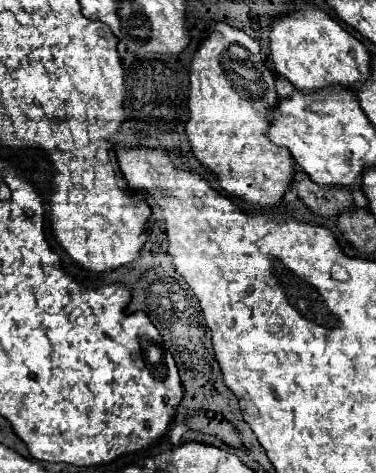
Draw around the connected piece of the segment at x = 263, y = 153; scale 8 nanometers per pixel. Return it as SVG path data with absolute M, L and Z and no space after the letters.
M212 21L208 27L210 35L202 41L202 45L194 51L190 61L190 121L186 123L186 135L192 145L198 161L210 169L218 179L222 189L230 195L242 197L256 207L272 207L282 201L284 191L288 189L294 175L294 159L286 153L286 149L274 145L268 137L264 137L268 129L268 109L272 109L278 101L274 75L264 67L260 57L260 45L252 37L248 37L242 29L230 27L228 23Z

